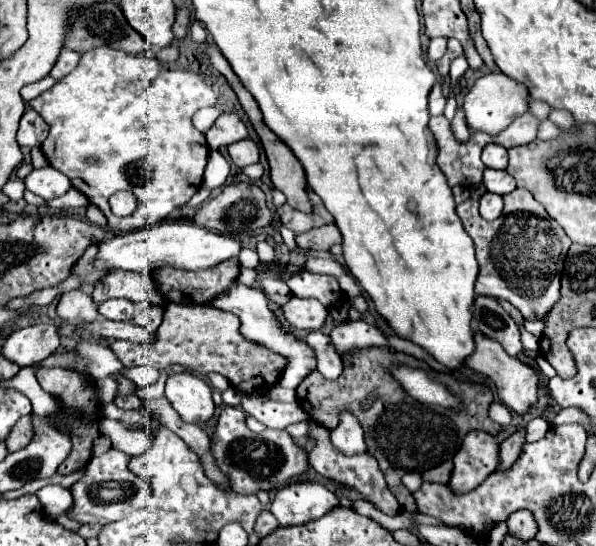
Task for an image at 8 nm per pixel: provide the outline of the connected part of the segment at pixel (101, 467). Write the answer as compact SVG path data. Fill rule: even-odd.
M114 448L106 450L102 456L94 456L88 462L88 470L84 478L80 478L72 486L74 506L72 510L68 510L68 516L80 524L90 524L90 522L110 524L110 522L122 520L132 510L142 508L150 494L150 484L144 478L138 478L134 472L130 472L128 462L130 462L130 456Z

